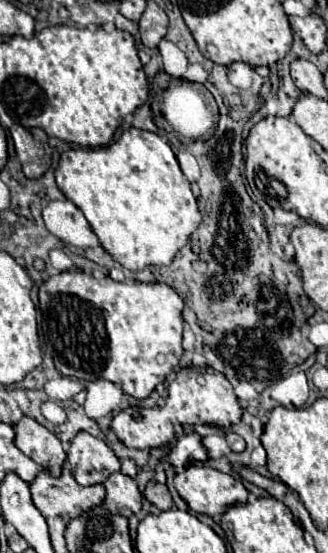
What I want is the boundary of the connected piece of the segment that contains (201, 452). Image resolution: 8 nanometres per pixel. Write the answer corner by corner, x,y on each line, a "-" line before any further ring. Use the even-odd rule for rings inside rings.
185,434
183,438
179,438
177,442
173,442
169,446
169,452
163,456
163,462
171,464
171,466
187,466
187,464
195,464
195,462
201,462
207,458
209,456
201,444
201,436

